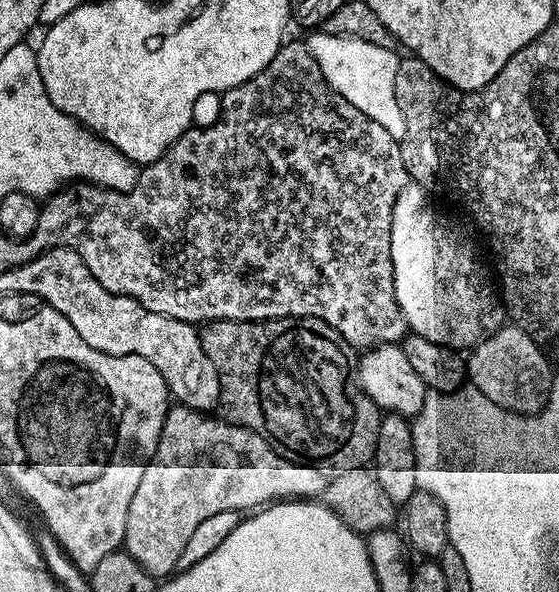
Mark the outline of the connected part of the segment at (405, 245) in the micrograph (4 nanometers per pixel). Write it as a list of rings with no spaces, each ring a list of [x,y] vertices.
[[[407,183],[403,191],[399,191],[399,199],[395,199],[389,240],[395,299],[399,303],[406,326],[416,336],[431,339],[431,343],[439,343],[453,351],[465,351],[486,336],[485,321],[489,327],[498,324],[496,313],[497,309],[499,313],[499,301],[495,296],[495,281],[490,270],[489,273],[485,270],[476,243],[459,226],[444,221],[435,210],[429,209],[429,197],[430,194],[420,185]]]

